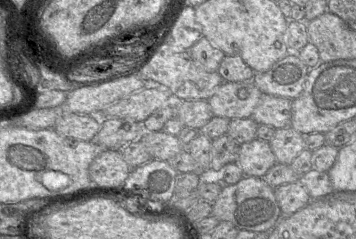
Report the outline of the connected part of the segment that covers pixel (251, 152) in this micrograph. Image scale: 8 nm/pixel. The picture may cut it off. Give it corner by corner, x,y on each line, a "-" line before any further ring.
258,138
240,145
235,162
242,169
244,176
261,178
277,163
270,143

